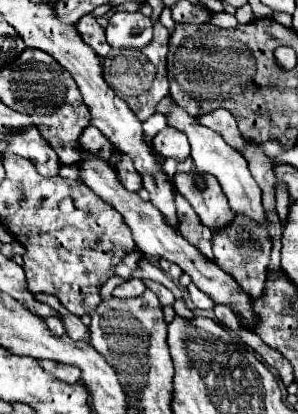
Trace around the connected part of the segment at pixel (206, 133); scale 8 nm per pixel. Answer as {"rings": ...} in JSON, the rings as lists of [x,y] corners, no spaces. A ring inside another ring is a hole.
{"rings":[[[173,103],[173,105],[169,107],[167,123],[187,135],[187,139],[189,139],[189,143],[191,143],[191,159],[193,159],[193,163],[195,163],[195,169],[197,169],[197,171],[203,171],[203,173],[207,173],[207,175],[213,175],[213,177],[219,181],[223,193],[225,193],[227,199],[229,199],[229,207],[231,207],[237,215],[249,217],[249,219],[253,219],[257,225],[263,225],[263,223],[265,223],[265,209],[263,209],[263,205],[261,205],[261,189],[259,189],[257,181],[251,177],[245,157],[243,157],[237,149],[233,149],[231,145],[227,145],[219,133],[215,133],[215,131],[209,129],[209,127],[199,125],[197,119],[191,117],[191,115],[189,115],[183,107],[179,107],[177,103]]]}

